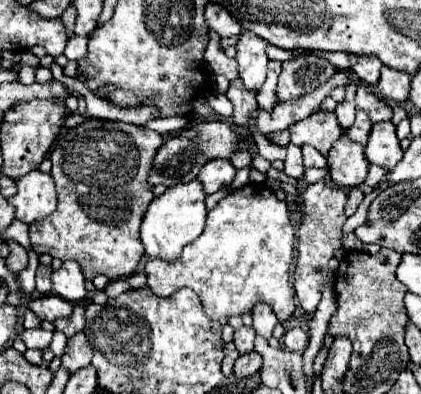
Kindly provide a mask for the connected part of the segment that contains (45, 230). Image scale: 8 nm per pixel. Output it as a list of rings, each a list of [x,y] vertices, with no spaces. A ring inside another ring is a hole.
[[[86,118],[74,128],[64,128],[50,150],[50,174],[58,190],[58,208],[48,218],[30,226],[30,244],[34,252],[46,252],[54,258],[60,258],[62,262],[78,262],[86,280],[92,280],[98,274],[104,274],[110,280],[134,274],[144,256],[140,242],[140,224],[150,202],[156,196],[154,186],[148,182],[148,176],[154,166],[154,156],[162,144],[164,136],[146,126],[126,124],[122,128],[118,122],[104,126],[100,118]]]

